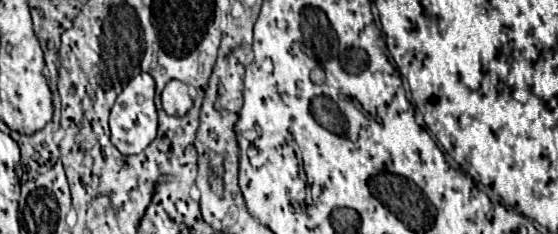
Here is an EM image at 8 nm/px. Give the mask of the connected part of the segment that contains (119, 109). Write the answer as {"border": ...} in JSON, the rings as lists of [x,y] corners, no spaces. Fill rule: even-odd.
{"border":[[[142,72],[124,86],[110,112],[112,144],[126,156],[140,154],[156,138],[156,130],[158,130],[158,118],[154,108],[154,80],[150,74]]]}

